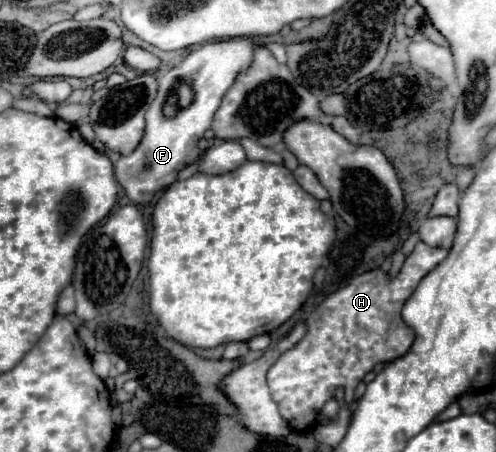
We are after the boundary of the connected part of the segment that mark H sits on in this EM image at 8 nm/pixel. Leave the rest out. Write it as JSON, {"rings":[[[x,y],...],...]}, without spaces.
{"rings":[[[416,242],[396,278],[388,278],[380,268],[368,270],[328,294],[322,304],[308,314],[304,338],[286,350],[266,376],[270,394],[280,408],[280,416],[292,430],[306,432],[308,428],[314,428],[322,406],[334,398],[338,388],[342,388],[346,400],[352,402],[356,386],[376,364],[400,358],[410,350],[414,330],[402,320],[402,306],[420,280],[434,270],[446,254],[444,248]]]}

